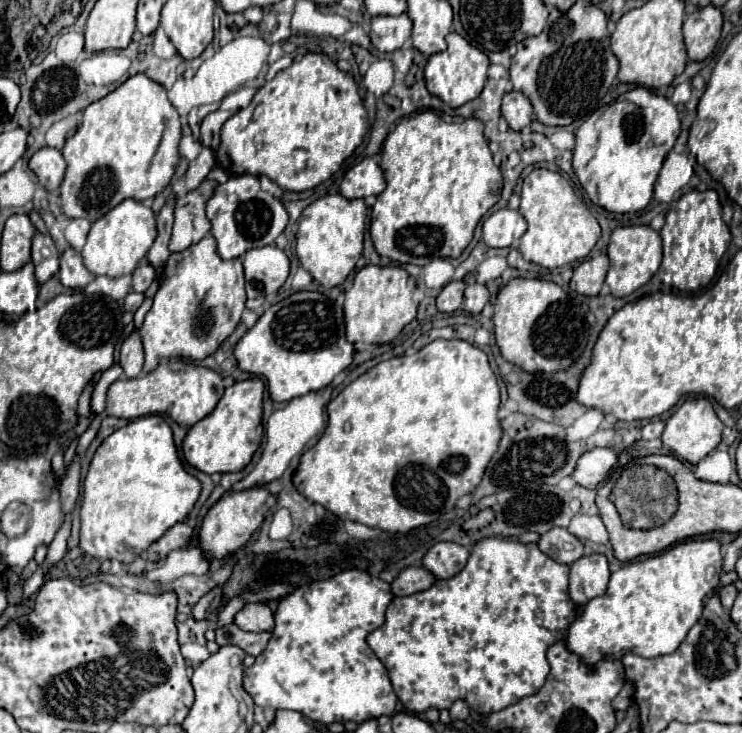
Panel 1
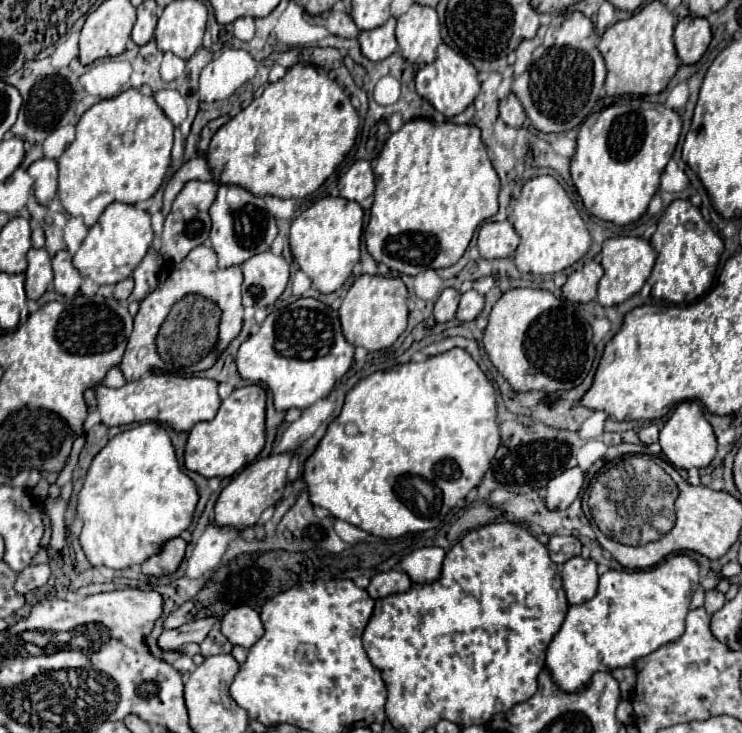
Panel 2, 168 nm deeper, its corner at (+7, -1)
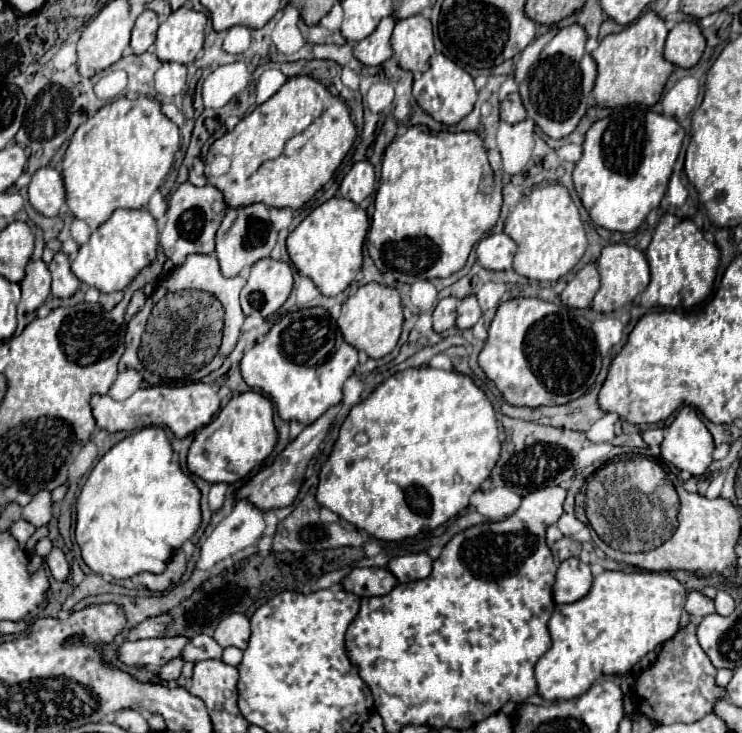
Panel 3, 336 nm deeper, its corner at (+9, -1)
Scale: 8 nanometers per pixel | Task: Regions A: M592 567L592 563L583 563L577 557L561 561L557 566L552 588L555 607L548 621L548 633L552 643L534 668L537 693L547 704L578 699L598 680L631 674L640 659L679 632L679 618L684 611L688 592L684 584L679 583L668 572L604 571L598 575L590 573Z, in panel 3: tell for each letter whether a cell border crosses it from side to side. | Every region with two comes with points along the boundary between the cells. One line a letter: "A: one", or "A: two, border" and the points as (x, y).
A: two, border (594, 573), (591, 586), (582, 596), (572, 602), (555, 604)

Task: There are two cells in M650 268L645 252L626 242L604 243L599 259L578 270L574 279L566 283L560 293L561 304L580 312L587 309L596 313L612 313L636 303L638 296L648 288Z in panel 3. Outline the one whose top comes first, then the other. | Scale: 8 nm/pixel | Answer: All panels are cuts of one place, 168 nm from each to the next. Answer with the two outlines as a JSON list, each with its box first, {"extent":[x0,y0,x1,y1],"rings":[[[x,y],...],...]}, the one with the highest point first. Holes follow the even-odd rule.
[{"extent":[590,242,650,313],"rings":[[[626,242],[604,243],[595,265],[599,273],[600,287],[591,303],[590,311],[596,313],[612,313],[636,303],[638,296],[650,283],[650,268],[645,252]]]},{"extent":[560,262,600,312],"rings":[[[595,262],[584,265],[574,275],[574,279],[567,282],[565,286],[560,293],[561,304],[580,312],[586,312],[582,309],[590,310],[594,296],[600,287],[599,273]]]}]

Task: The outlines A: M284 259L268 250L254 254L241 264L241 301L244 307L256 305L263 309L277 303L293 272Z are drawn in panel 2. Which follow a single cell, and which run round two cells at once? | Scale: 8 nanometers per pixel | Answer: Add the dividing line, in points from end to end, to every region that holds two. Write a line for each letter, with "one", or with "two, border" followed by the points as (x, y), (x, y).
A: one

